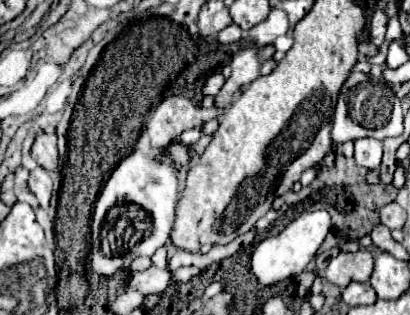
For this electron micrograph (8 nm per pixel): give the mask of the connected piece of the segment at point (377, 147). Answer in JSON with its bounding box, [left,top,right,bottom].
[354,139,382,169]

